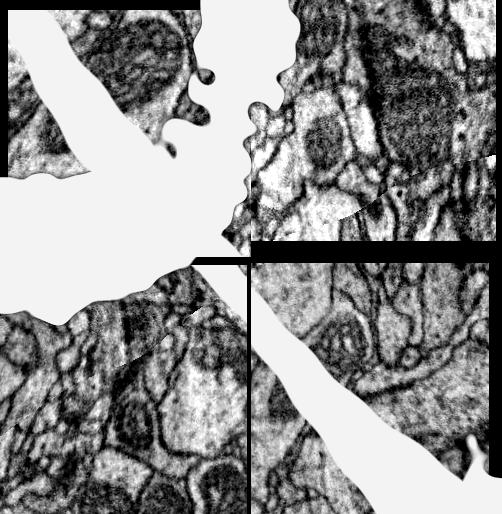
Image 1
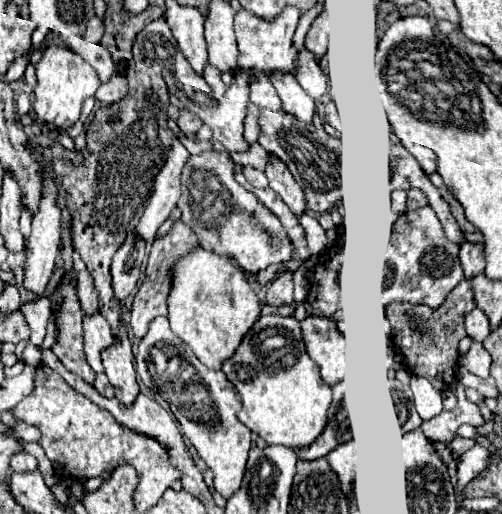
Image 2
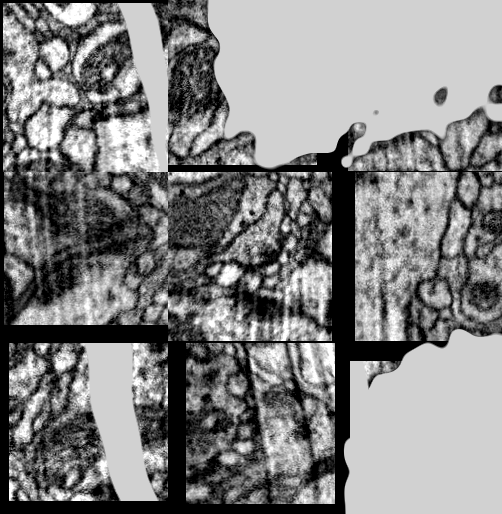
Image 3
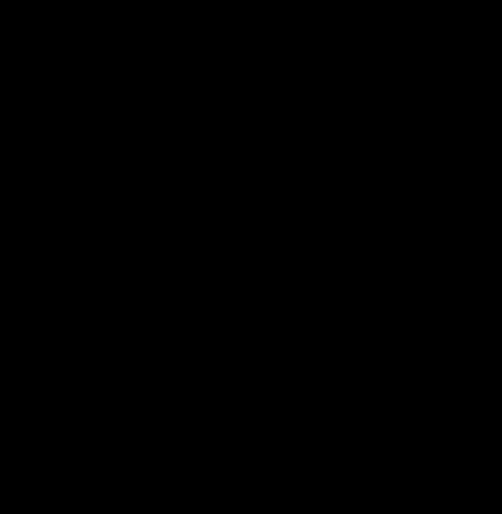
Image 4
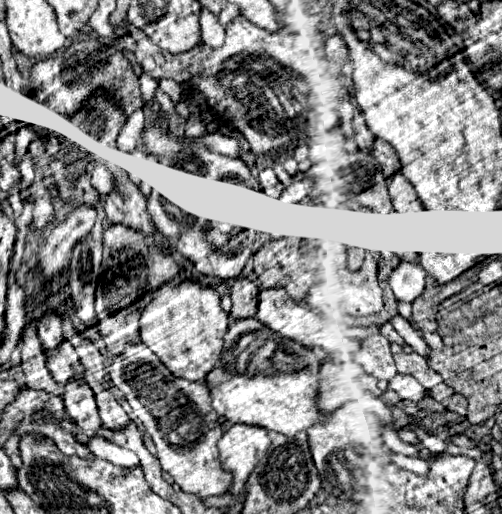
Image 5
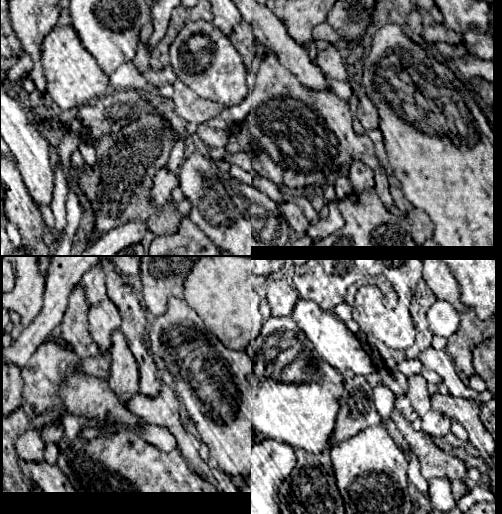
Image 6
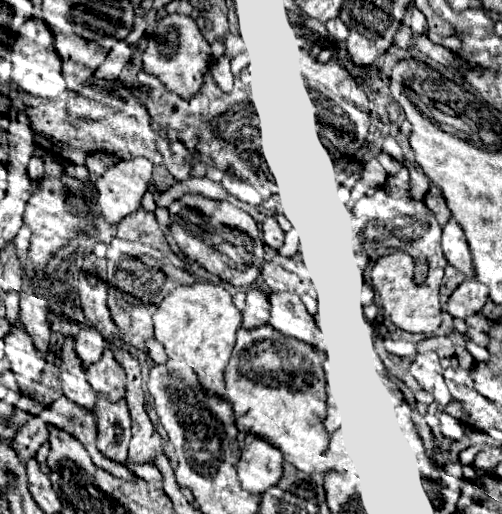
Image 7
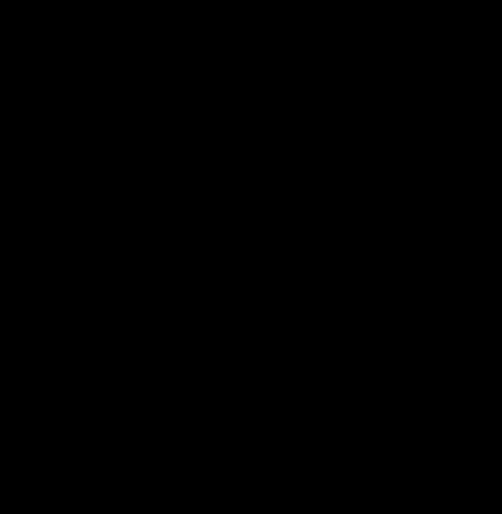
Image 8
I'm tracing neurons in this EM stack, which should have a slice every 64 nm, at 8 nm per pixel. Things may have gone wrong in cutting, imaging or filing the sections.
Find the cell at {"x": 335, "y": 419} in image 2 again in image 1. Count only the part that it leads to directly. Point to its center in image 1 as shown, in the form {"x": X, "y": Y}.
{"x": 134, "y": 426}

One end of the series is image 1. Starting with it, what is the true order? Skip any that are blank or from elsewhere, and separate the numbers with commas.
1, 2, 6, 5, 7, 3

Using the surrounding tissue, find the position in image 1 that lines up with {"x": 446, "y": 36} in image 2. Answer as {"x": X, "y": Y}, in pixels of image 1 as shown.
{"x": 112, "y": 26}

